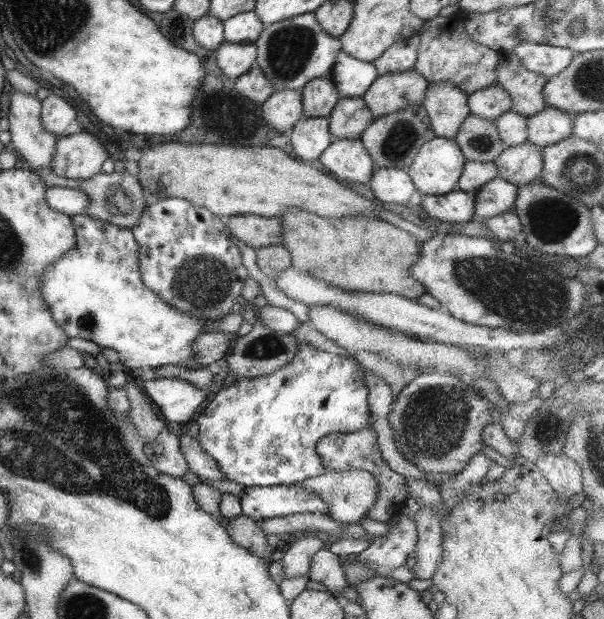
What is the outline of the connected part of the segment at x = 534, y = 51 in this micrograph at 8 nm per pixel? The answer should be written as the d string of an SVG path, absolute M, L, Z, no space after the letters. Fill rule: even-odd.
M529 41L517 43L511 51L529 72L547 79L565 70L575 54L567 48Z

